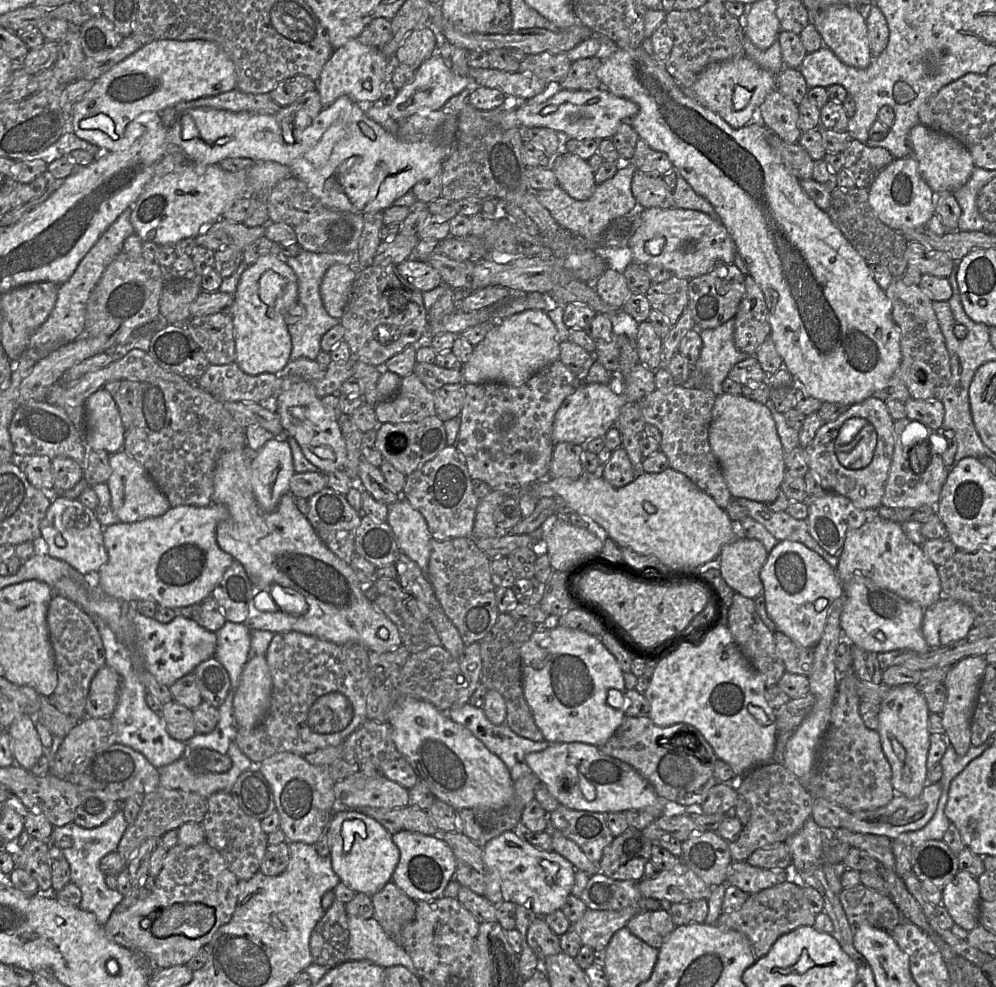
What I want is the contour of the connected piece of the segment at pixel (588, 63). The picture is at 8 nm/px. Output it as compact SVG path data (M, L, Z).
M599 57L576 60L572 63L567 75L559 83L561 89L593 90L602 87L598 77L598 70L602 64Z

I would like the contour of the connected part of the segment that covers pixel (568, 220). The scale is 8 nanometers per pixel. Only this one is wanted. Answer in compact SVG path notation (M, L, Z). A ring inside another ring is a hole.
M631 161L618 164L618 168L612 178L596 185L594 193L587 200L572 198L559 185L548 190L538 190L535 195L559 225L589 242L597 242L597 238L611 222L627 214L637 205L631 190L631 182L633 174L638 168Z

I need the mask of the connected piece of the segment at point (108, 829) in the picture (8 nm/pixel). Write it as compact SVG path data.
M120 808L107 822L96 828L83 828L74 822L63 827L54 827L49 843L58 842L62 837L69 836L73 845L62 852L70 866L70 882L73 882L82 892L79 907L95 914L98 923L104 926L115 907L123 900L124 896L117 890L111 890L105 883L106 875L100 869L100 861L107 854L117 850L119 842L128 827L124 812Z

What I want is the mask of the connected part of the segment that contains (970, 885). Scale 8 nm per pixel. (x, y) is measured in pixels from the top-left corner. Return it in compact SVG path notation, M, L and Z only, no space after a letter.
M960 870L942 889L941 904L955 924L970 932L979 925L979 884L972 874Z

